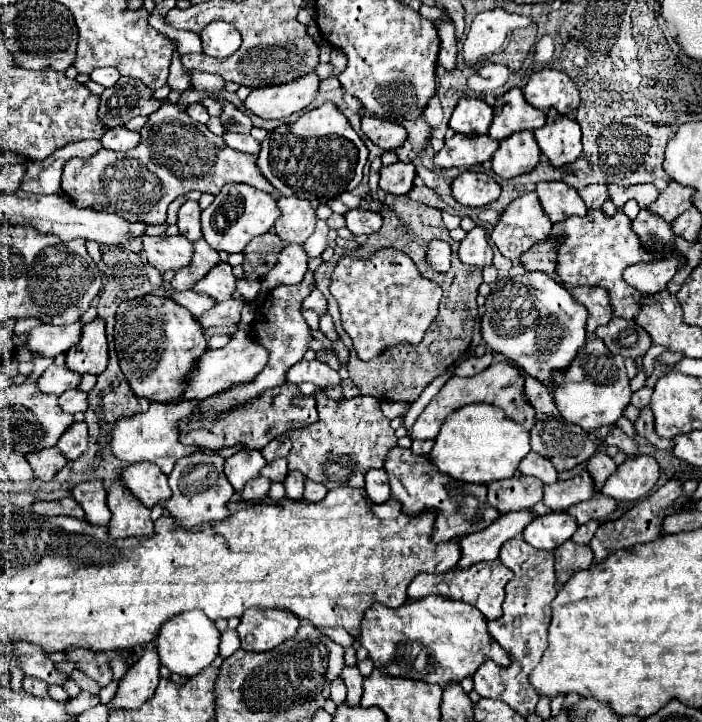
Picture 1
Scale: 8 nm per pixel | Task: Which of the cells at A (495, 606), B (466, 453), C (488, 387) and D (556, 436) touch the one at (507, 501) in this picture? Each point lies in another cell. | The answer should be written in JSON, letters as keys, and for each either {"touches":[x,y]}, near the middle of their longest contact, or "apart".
{"A":"apart","B":{"touches":[500,479]},"C":"apart","D":"apart"}

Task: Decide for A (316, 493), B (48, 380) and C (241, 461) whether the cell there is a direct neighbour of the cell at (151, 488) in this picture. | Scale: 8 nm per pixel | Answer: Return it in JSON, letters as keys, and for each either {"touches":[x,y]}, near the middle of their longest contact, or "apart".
{"A":"apart","B":"apart","C":"apart"}

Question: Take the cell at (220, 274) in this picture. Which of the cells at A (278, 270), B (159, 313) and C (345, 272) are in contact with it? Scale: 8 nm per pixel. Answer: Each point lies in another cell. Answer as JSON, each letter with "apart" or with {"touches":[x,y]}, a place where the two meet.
{"A":"apart","B":"apart","C":"apart"}

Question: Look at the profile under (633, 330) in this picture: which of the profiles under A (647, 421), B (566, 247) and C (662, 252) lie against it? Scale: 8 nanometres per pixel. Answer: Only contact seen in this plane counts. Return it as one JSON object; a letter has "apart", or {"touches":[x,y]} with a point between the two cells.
{"A":"apart","B":{"touches":[623,318]},"C":"apart"}

